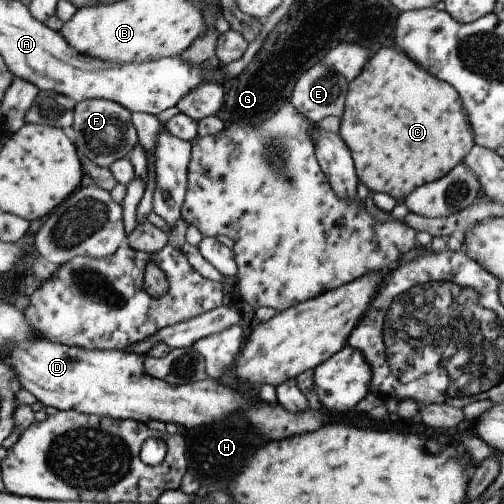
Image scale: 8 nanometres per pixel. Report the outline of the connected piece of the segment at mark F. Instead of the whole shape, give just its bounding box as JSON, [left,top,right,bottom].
[72,98,137,168]

